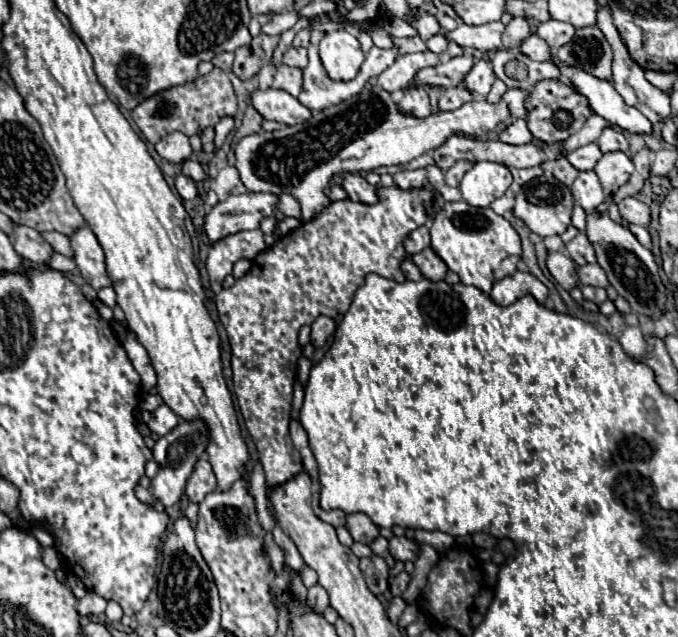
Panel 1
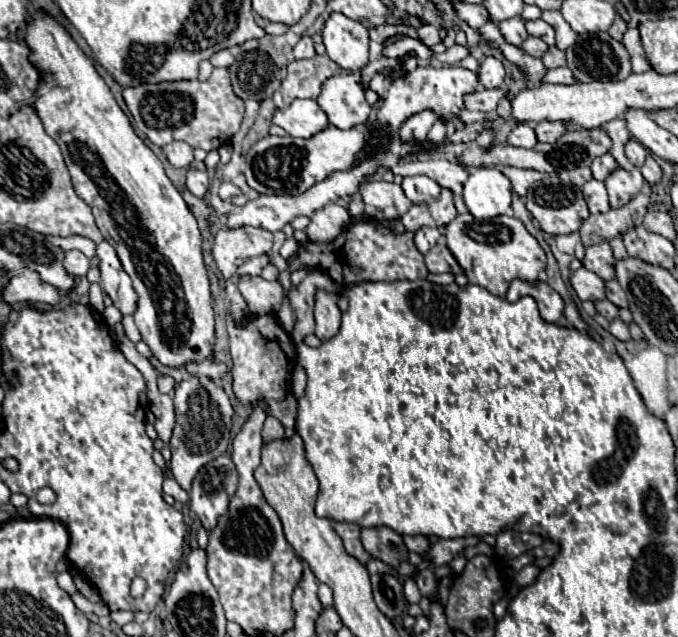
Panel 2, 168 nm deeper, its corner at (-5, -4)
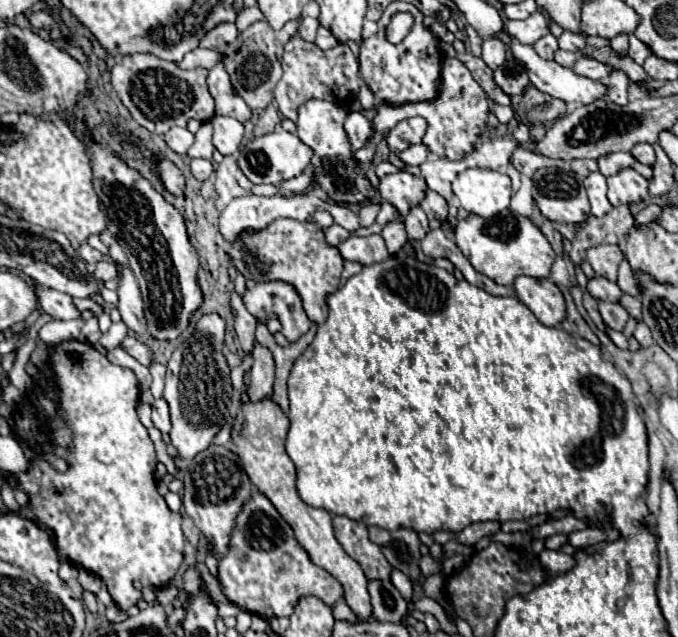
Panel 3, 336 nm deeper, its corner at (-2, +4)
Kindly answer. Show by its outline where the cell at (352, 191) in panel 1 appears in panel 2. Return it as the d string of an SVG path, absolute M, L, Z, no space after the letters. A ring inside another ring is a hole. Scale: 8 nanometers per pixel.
M370 180L360 188L362 200L366 204L366 214L376 218L400 218L412 206L412 200L404 196L404 190L396 182Z

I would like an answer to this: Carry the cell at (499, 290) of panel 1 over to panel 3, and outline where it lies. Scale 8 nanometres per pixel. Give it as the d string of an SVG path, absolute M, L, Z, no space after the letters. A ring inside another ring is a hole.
M519 276L513 282L515 296L545 326L557 326L565 318L565 298L549 278Z

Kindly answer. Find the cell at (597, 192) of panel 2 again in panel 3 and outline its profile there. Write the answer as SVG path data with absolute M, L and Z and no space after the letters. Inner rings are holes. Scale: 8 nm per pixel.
M591 172L585 178L585 190L591 202L591 214L593 216L605 216L605 212L609 212L613 206L607 200L607 182L605 176L601 172Z

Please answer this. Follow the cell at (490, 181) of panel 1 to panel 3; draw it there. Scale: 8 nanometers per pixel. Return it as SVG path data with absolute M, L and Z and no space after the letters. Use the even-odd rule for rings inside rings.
M467 168L453 182L453 192L469 214L489 218L509 206L511 180L495 170Z

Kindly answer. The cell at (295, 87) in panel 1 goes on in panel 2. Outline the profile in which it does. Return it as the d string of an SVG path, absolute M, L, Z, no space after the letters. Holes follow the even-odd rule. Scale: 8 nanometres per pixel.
M314 56L310 60L294 60L288 64L288 74L282 82L280 94L288 104L296 98L318 98L320 88L328 76L338 76L344 72L328 56Z

